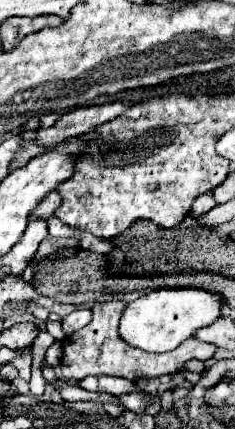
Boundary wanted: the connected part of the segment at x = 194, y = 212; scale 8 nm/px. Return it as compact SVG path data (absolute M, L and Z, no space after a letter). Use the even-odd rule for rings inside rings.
M203 194L203 196L199 196L199 200L195 200L191 206L191 215L194 217L200 216L215 208L215 206L217 206L215 196L213 196L213 194Z

